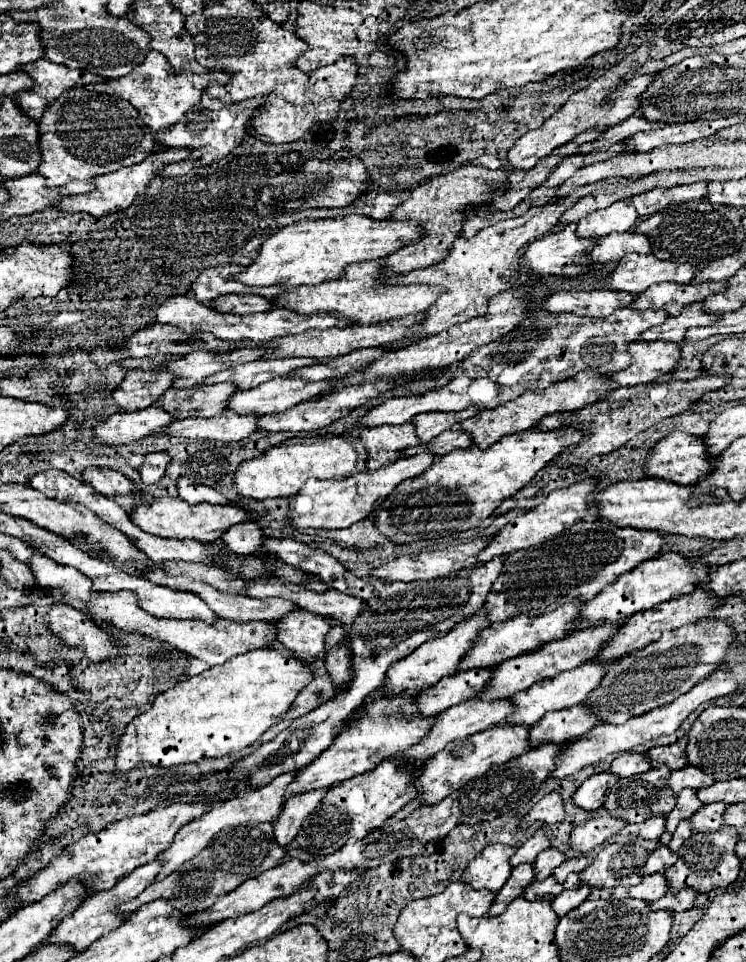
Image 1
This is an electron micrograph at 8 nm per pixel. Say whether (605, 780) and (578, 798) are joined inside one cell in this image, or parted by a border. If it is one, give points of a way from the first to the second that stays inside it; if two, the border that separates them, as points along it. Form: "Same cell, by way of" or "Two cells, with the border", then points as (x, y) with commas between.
Same cell, by way of (591, 786)

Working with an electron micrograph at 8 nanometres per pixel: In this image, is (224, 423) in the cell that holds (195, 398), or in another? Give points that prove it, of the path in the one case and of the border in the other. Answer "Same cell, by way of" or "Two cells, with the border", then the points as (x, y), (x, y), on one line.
Two cells, with the border (174, 420), (186, 420), (187, 418), (192, 417), (208, 418), (218, 416), (223, 410), (226, 409)

